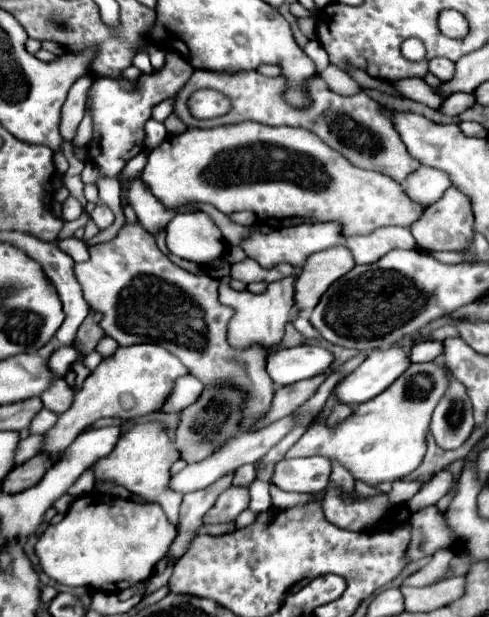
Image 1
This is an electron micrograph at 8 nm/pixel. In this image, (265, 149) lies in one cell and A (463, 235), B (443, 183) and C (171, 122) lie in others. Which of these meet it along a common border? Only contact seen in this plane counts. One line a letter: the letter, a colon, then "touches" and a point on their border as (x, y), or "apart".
A: touches (419, 217)
B: touches (410, 198)
C: touches (179, 133)

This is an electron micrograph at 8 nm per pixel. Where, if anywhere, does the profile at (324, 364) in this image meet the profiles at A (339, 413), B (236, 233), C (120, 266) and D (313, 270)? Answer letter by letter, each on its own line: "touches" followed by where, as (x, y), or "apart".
A: apart
B: apart
C: touches (267, 371)
D: apart

